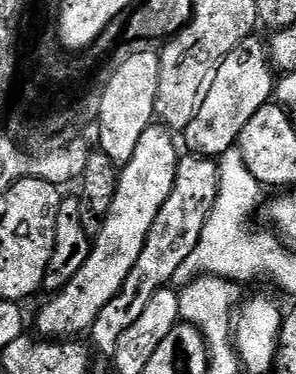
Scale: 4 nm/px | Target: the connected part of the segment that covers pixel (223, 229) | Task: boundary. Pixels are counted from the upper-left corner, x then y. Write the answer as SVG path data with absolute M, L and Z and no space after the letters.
M230 148L220 154L218 158L220 166L220 178L218 179L218 199L214 199L214 207L206 219L206 227L202 227L202 235L198 239L198 247L190 251L186 263L178 267L172 276L172 285L183 287L192 284L198 277L216 275L221 271L220 257L228 259L233 256L228 250L228 233L240 233L240 225L246 227L246 223L254 221L254 212L261 204L256 200L256 187L260 182L254 179L242 159L242 155L235 148Z

